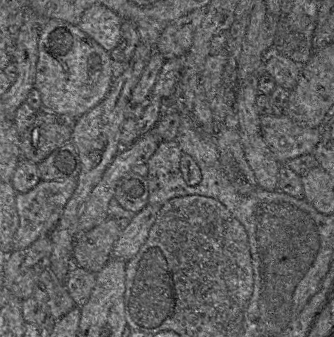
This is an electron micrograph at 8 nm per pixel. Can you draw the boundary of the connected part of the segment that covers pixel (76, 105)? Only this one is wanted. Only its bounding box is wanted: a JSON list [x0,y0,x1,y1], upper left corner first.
[34,19,112,121]

